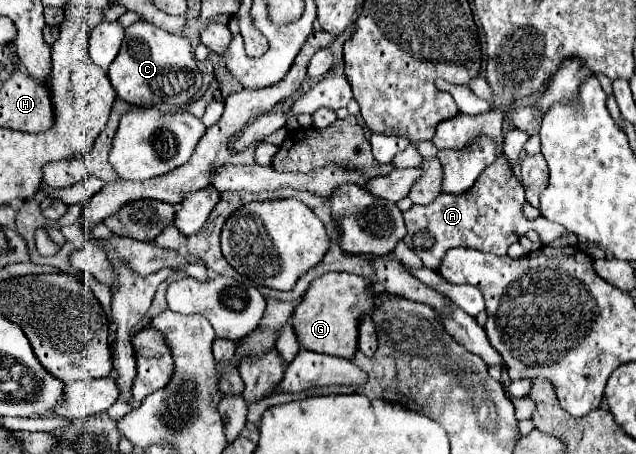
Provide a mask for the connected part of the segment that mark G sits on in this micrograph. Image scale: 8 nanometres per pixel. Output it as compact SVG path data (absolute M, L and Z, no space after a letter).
M326 273L314 279L292 313L292 327L298 343L308 351L352 359L358 349L358 319L372 313L374 301L376 295L368 291L364 277L350 273Z

